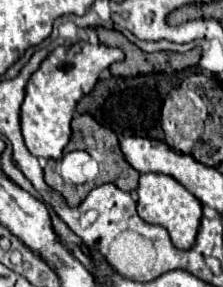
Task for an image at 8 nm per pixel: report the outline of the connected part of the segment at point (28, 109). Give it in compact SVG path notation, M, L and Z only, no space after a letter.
M80 41L74 45L60 45L40 63L40 67L30 75L24 101L20 105L20 129L28 151L44 159L60 159L62 149L70 139L70 119L78 99L96 85L102 69L110 67L114 61L124 59L120 49L106 47L102 43L92 45Z

